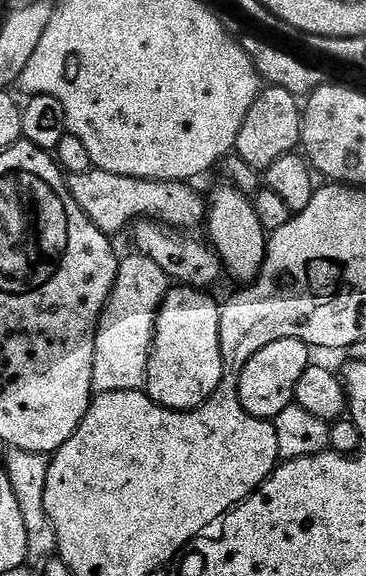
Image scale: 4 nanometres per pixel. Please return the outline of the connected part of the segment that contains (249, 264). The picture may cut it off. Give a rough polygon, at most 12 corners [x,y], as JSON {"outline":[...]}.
{"outline":[[231,184],[209,194],[206,237],[228,275],[251,284],[269,231]]}

